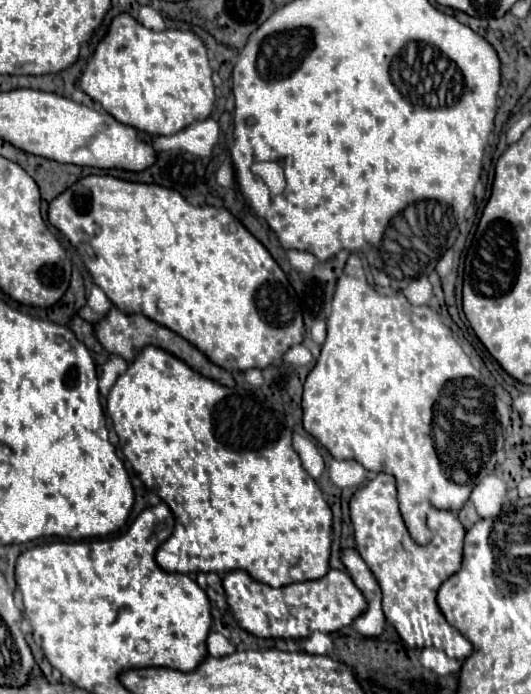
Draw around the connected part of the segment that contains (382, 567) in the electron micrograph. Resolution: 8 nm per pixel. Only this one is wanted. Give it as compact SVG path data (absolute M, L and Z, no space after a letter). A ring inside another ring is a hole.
M378 473L352 495L350 519L354 525L356 551L374 573L382 589L382 609L386 621L394 625L404 645L419 649L434 646L444 651L450 659L462 661L468 657L468 653L472 653L472 645L454 627L448 625L448 621L436 605L436 591L450 575L454 575L462 567L462 545L466 531L454 513L432 507L432 541L422 547L412 541L396 503L398 501L394 477L388 473ZM360 503L368 503L366 517L364 511L360 517Z

